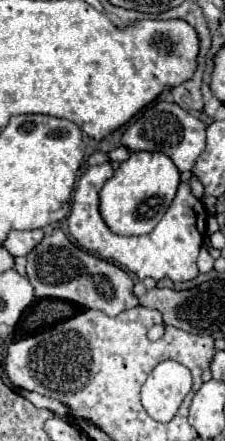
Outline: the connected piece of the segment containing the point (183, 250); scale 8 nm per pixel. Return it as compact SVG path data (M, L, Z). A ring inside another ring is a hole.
M97 164L87 168L85 174L79 178L77 190L73 194L73 208L69 214L69 232L79 242L79 246L95 256L101 256L103 260L125 266L139 280L147 276L155 280L171 278L173 282L189 282L197 278L199 276L197 256L207 232L207 210L201 204L201 200L195 198L191 184L181 182L171 208L167 210L167 214L161 218L153 232L145 236L119 236L109 230L99 210L99 192L113 174L115 170L111 164ZM193 208L197 208L197 212Z

